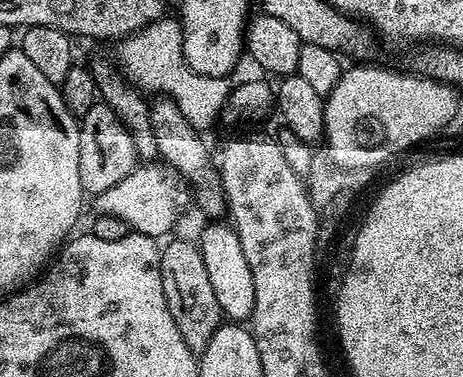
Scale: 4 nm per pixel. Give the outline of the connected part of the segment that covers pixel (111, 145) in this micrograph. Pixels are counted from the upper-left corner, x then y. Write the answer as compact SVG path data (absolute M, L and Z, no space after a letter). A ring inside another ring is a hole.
M96 102L79 120L79 141L81 142L81 186L88 197L93 198L121 182L121 178L130 176L137 167L137 153L133 138L115 109L106 102Z

